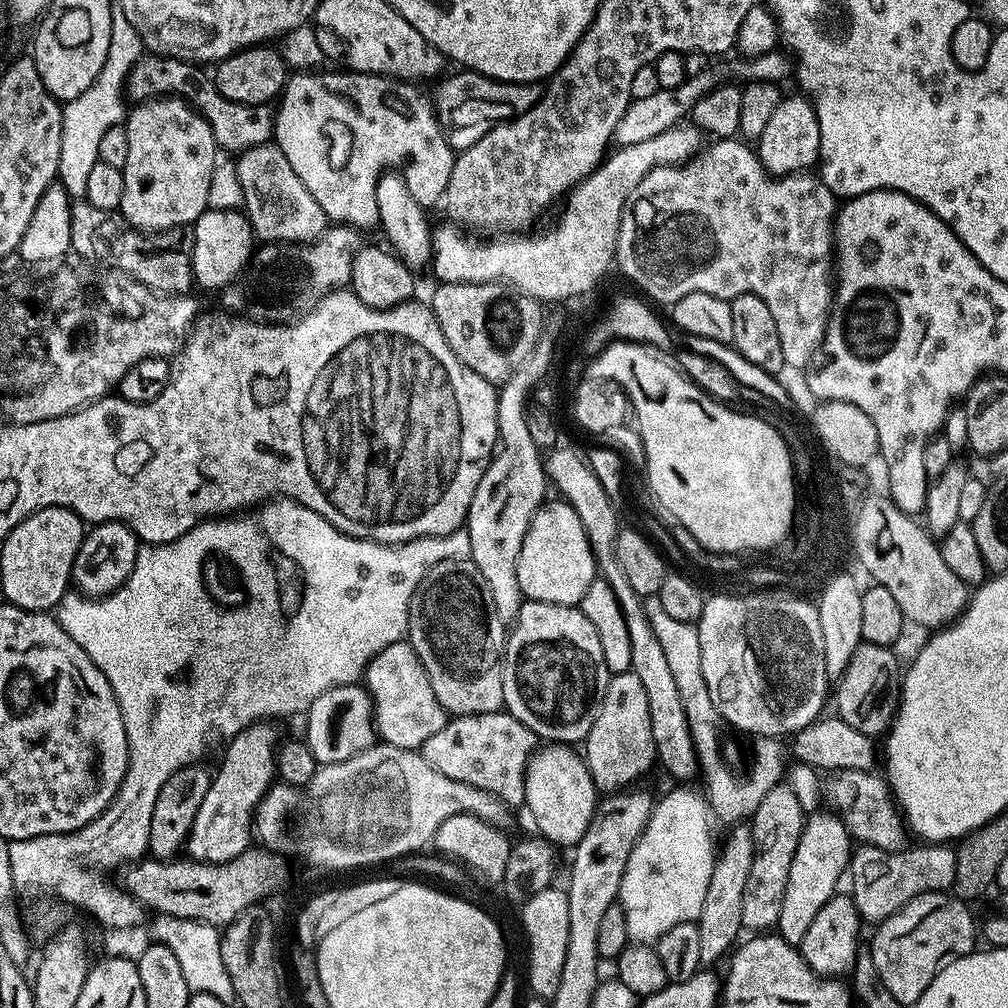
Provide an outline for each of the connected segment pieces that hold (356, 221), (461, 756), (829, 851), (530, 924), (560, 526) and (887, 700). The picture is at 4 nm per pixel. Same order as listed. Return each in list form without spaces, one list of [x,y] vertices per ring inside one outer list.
[[[300,70],[295,74],[289,75],[284,91],[278,97],[280,109],[277,107],[274,112],[274,143],[280,147],[282,154],[286,154],[286,162],[290,162],[290,167],[294,169],[294,174],[298,174],[302,186],[306,186],[306,190],[310,190],[310,194],[314,194],[314,202],[318,202],[318,206],[322,206],[322,210],[328,215],[329,221],[335,222],[340,226],[351,226],[357,230],[365,230],[364,228],[375,229],[380,223],[376,187],[381,176],[389,170],[399,171],[406,182],[406,186],[410,186],[410,194],[414,194],[414,198],[423,208],[432,210],[435,204],[437,207],[446,194],[446,186],[450,182],[450,170],[454,170],[457,153],[452,149],[447,138],[444,137],[444,131],[436,117],[433,97],[429,93],[427,96],[420,89],[423,87],[391,76],[379,76],[373,72],[353,72],[351,70],[343,70],[344,72],[324,71]]]
[[[501,710],[490,714],[453,716],[445,722],[442,730],[426,738],[418,751],[426,766],[434,766],[438,774],[486,790],[505,806],[520,806],[524,802],[524,771],[537,747],[536,735],[509,712]]]
[[[831,810],[816,812],[807,817],[804,821],[802,838],[798,838],[798,850],[794,850],[794,862],[790,862],[790,875],[786,881],[786,895],[782,897],[782,914],[778,914],[776,928],[778,934],[787,944],[798,946],[802,938],[806,938],[806,930],[810,927],[810,922],[814,922],[814,917],[818,915],[818,910],[830,902],[830,898],[837,895],[840,879],[845,879],[849,863],[854,851],[854,841],[848,835],[846,826],[840,821],[840,817]]]
[[[553,886],[523,901],[520,920],[528,939],[528,984],[533,997],[551,1001],[562,978],[562,962],[566,962],[566,942],[570,942],[570,902],[563,887]]]
[[[545,503],[526,530],[522,550],[516,559],[518,586],[527,599],[576,606],[597,579],[598,569],[578,514],[568,503],[559,503]]]
[[[861,642],[858,650],[854,650],[854,658],[850,658],[850,666],[846,666],[834,688],[835,715],[850,722],[854,730],[862,730],[862,734],[873,738],[883,737],[891,729],[900,703],[902,664],[900,668],[900,660],[892,651],[889,646]]]

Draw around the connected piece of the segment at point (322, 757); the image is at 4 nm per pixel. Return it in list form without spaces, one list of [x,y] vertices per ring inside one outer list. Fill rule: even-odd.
[[[359,683],[347,684],[326,690],[326,694],[318,694],[306,713],[308,719],[308,736],[306,743],[310,754],[314,754],[317,765],[346,762],[346,758],[354,758],[354,754],[362,754],[362,750],[371,748],[377,743],[376,722],[372,714],[372,696],[367,688]]]

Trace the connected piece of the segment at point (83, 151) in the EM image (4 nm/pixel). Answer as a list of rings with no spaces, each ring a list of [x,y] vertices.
[[[120,3],[112,5],[112,21],[110,22],[110,50],[106,50],[106,62],[102,62],[102,70],[98,70],[98,78],[78,94],[78,98],[67,101],[62,108],[62,154],[61,169],[80,168],[87,170],[98,160],[98,141],[102,134],[110,130],[110,126],[121,123],[126,116],[126,81],[128,71],[145,55],[146,49],[138,30],[130,26]]]

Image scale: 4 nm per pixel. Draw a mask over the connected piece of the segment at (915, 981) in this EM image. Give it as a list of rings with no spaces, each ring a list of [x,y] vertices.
[[[927,892],[902,906],[890,918],[886,918],[881,924],[875,925],[872,936],[872,949],[870,955],[874,966],[878,970],[880,980],[898,998],[902,1006],[914,1006],[918,998],[930,986],[930,982],[950,962],[954,962],[960,956],[969,956],[978,944],[978,924],[972,921],[972,912],[965,901],[960,900],[955,894],[948,892]]]

